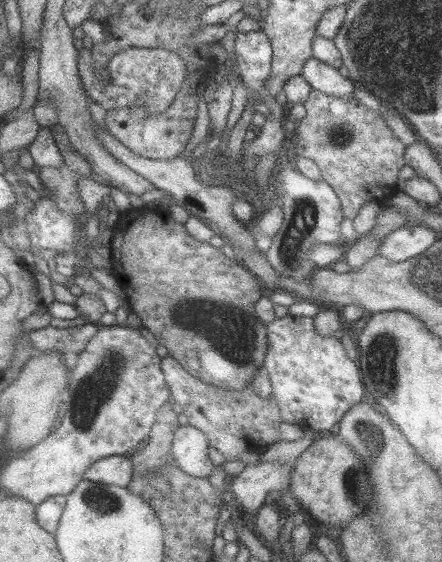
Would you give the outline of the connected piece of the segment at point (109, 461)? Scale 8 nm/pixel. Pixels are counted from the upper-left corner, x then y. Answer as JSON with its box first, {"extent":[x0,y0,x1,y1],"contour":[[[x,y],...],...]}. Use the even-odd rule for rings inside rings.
{"extent":[84,455,133,488],"contour":[[[131,455],[99,459],[85,471],[84,480],[127,488],[133,480]]]}

